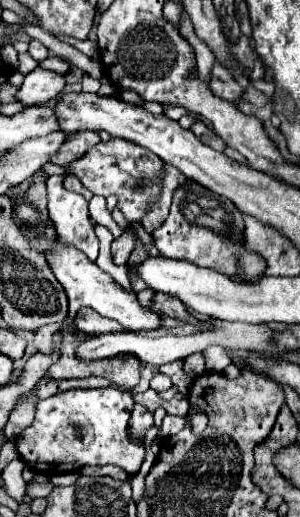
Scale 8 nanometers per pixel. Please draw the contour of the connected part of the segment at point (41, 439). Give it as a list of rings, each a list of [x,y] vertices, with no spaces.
[[[114,387],[58,393],[50,399],[38,401],[36,419],[18,435],[16,447],[20,457],[40,473],[66,473],[84,465],[118,465],[134,475],[144,461],[144,447],[128,441],[128,419],[132,407],[132,395]]]

